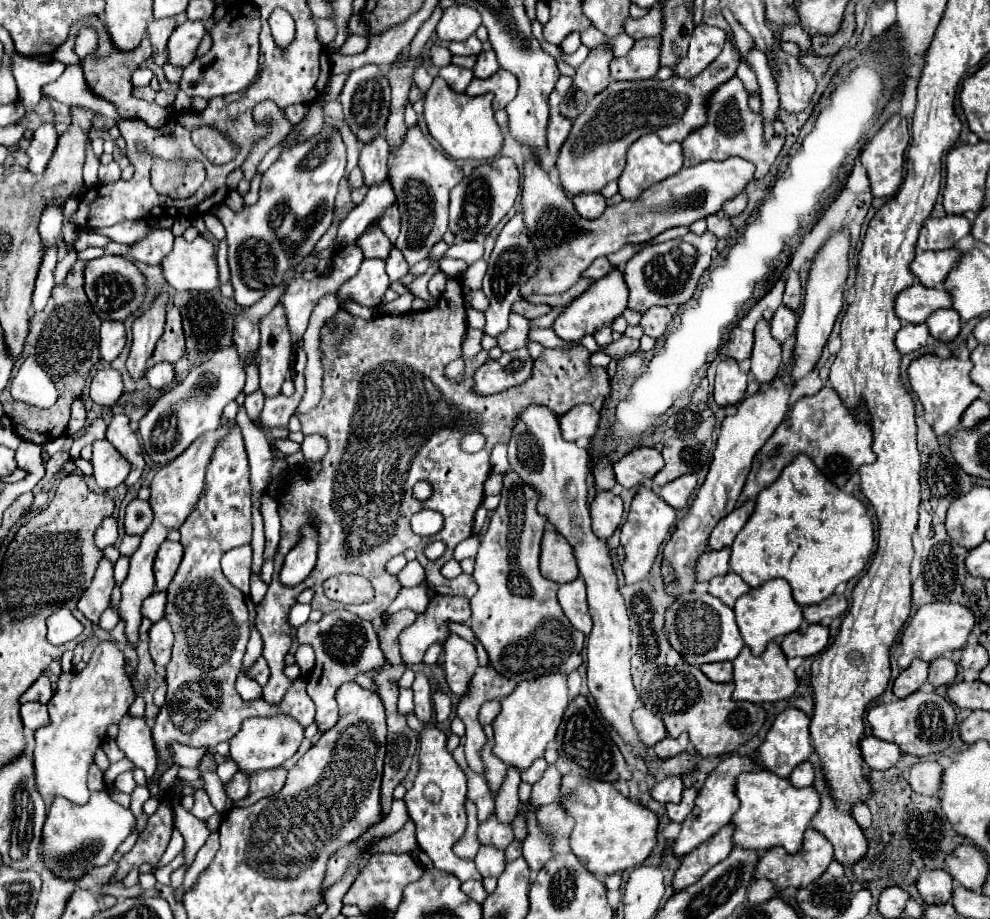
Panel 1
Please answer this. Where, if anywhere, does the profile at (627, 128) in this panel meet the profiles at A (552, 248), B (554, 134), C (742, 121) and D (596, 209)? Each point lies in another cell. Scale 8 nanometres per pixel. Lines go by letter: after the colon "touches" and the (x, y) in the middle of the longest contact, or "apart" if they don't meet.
A: touches (565, 191)
B: touches (564, 142)
C: touches (708, 106)
D: touches (585, 192)

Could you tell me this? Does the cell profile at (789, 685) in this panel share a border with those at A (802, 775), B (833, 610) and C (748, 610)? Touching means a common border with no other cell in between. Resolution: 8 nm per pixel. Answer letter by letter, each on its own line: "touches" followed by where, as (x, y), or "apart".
A: apart
B: apart
C: touches (764, 648)

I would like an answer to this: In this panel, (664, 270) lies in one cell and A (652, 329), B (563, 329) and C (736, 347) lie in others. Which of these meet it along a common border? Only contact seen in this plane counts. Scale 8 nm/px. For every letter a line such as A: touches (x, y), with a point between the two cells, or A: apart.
A: touches (655, 305)
B: touches (626, 287)
C: apart

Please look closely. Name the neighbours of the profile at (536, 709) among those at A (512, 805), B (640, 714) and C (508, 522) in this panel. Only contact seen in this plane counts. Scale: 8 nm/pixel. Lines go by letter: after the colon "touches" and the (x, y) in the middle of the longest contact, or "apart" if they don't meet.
A: touches (513, 766)
B: apart
C: touches (543, 675)

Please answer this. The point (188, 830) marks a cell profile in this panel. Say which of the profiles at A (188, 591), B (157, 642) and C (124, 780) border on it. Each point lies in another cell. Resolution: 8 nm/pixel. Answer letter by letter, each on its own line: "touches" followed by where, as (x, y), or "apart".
A: touches (173, 817)
B: apart
C: apart

